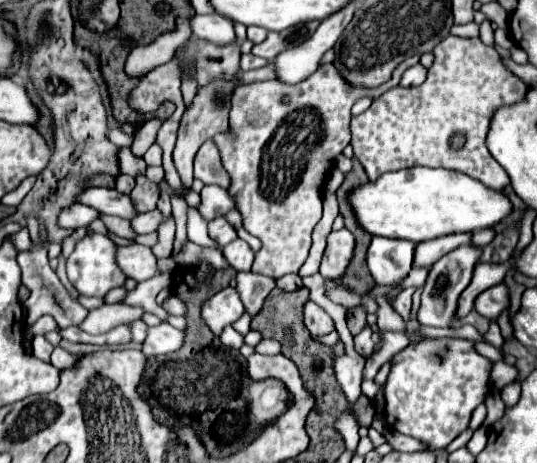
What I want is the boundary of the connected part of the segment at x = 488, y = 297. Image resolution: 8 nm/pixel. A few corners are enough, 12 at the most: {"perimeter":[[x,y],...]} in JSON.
{"perimeter":[[504,283],[480,293],[474,309],[498,319],[510,307]]}

